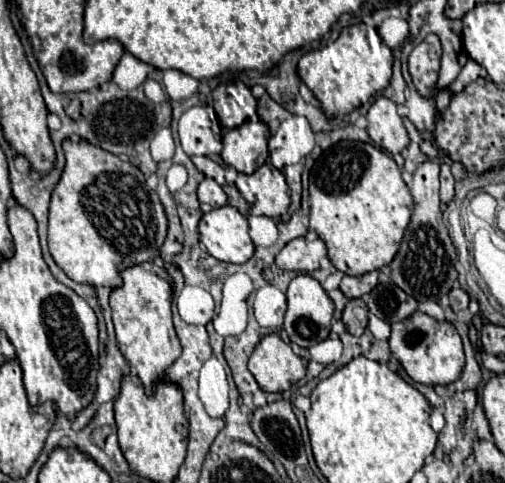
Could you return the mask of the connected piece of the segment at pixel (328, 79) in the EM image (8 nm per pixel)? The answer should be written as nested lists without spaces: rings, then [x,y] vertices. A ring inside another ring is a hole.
[[[365,24],[344,28],[340,38],[322,50],[308,52],[298,62],[298,76],[314,92],[328,116],[350,114],[370,96],[384,90],[392,75],[392,49],[380,38],[378,31]]]

